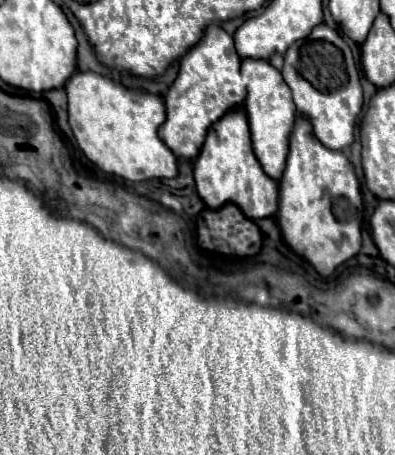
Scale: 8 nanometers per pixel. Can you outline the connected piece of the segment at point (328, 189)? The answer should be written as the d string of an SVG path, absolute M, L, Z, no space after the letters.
M296 114L294 130L290 136L290 152L284 174L280 178L280 208L276 214L282 236L292 250L304 256L322 276L330 276L336 266L356 256L360 250L360 222L340 222L332 212L332 198L344 196L354 204L362 204L360 184L350 160L338 152L320 144L314 136L312 122Z

